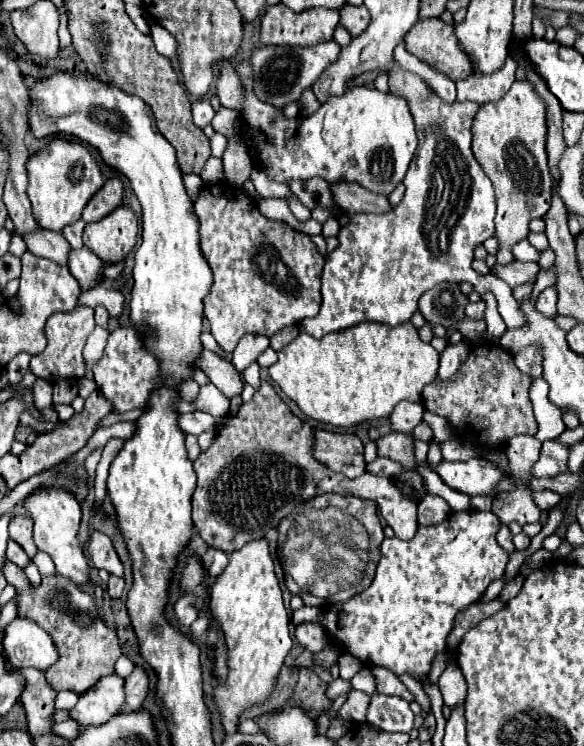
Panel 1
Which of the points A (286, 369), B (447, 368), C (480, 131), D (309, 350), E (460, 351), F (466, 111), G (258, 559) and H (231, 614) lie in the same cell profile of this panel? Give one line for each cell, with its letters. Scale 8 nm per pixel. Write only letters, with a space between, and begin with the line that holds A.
A D
B E
C
F
G H

